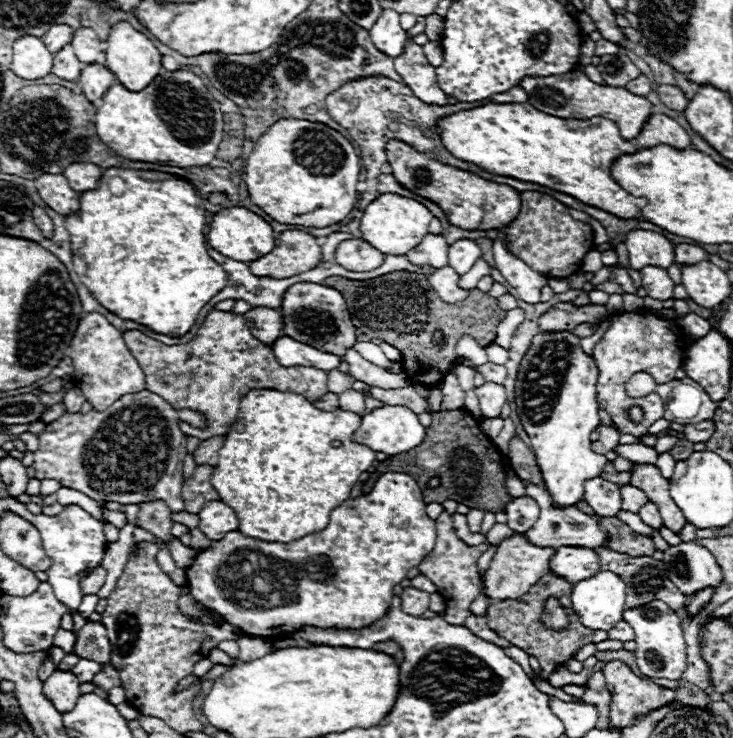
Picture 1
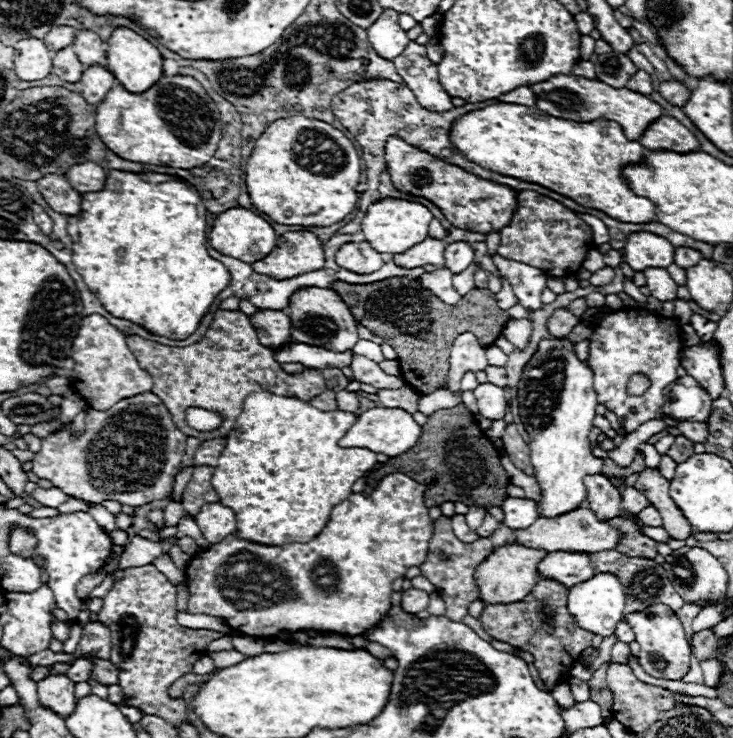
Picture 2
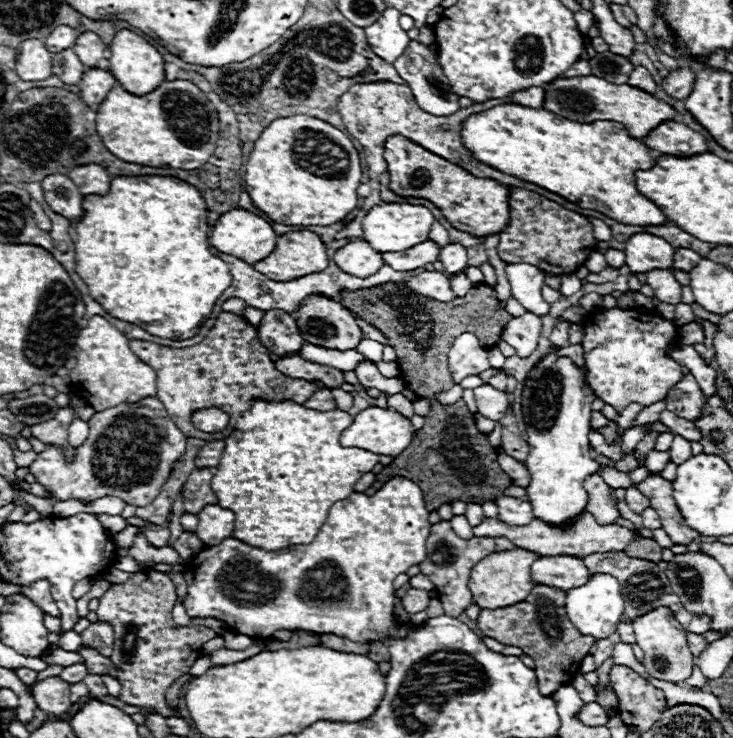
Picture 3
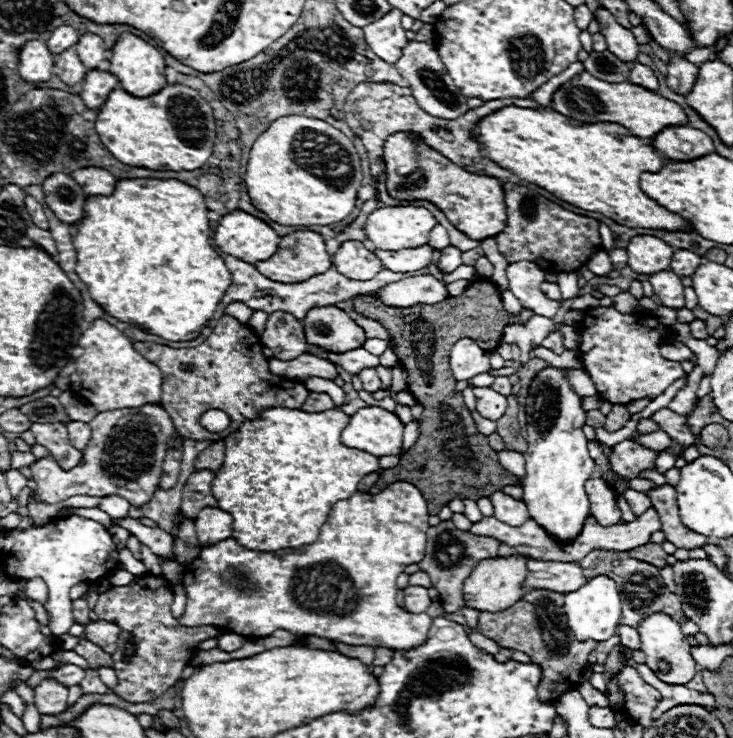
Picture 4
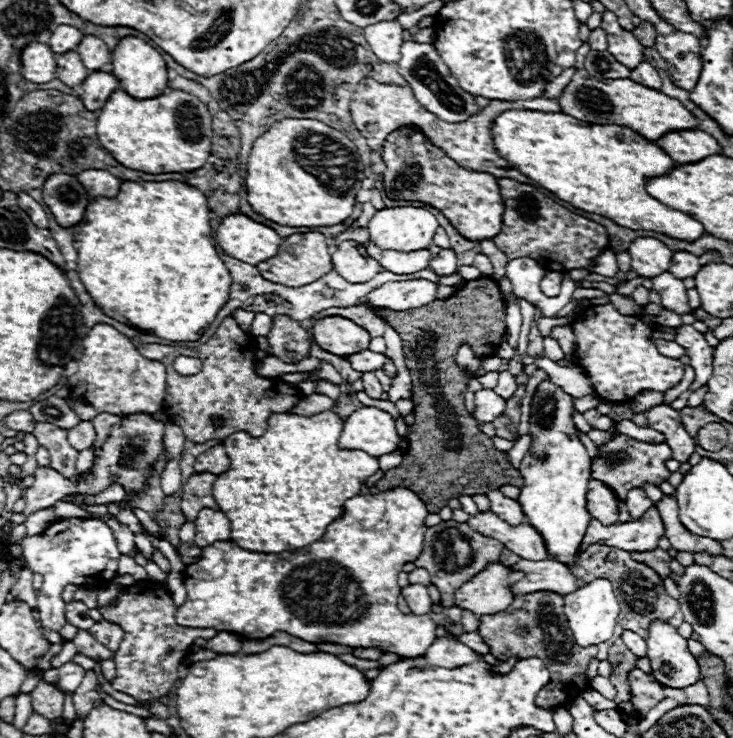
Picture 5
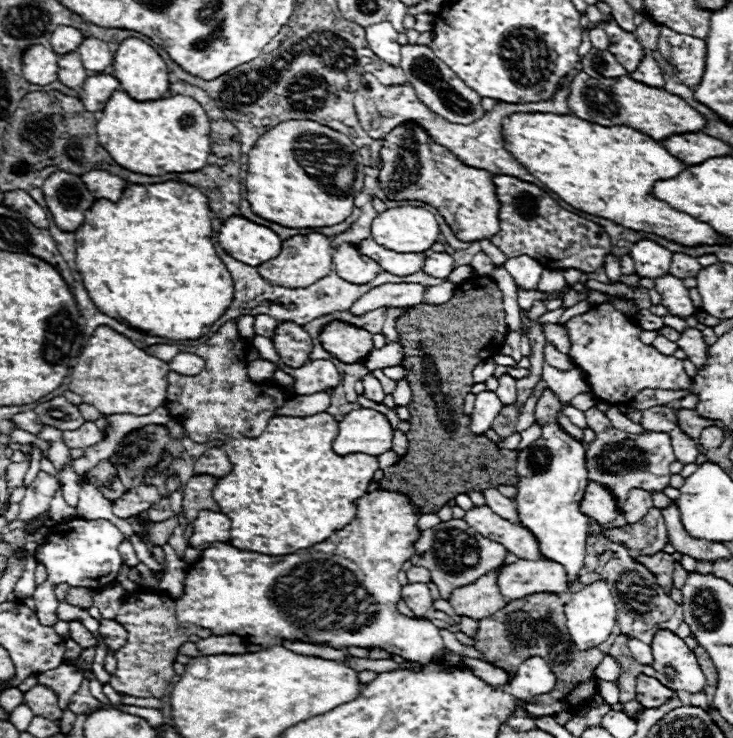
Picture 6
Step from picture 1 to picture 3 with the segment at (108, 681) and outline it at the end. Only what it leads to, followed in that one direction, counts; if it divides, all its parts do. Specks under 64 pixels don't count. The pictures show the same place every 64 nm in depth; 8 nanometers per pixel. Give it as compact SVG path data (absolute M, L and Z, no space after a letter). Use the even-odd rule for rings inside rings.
M82 646L82 648L78 650L78 654L82 654L82 658L84 658L86 668L88 668L90 674L104 674L104 672L108 672L108 674L116 676L116 670L114 670L114 664L110 662L110 658L102 656L96 648L86 648L86 646Z

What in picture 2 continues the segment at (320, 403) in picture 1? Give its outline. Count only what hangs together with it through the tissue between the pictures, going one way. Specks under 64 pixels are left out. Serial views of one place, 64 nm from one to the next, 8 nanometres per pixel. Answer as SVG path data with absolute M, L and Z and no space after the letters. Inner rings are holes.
M326 390L326 392L318 394L318 396L314 396L314 398L310 400L310 404L312 404L312 406L318 406L320 410L334 410L334 408L338 408L338 406L336 406L336 394L334 394L332 390Z

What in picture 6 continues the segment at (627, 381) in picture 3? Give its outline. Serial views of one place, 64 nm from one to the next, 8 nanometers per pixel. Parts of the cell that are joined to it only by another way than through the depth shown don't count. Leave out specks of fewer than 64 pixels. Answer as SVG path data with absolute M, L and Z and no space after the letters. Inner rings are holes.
M608 302L592 306L590 312L570 318L564 326L570 338L568 356L586 374L590 392L608 404L628 404L644 388L688 390L692 384L682 360L664 356L652 346L642 344L638 338L642 328Z

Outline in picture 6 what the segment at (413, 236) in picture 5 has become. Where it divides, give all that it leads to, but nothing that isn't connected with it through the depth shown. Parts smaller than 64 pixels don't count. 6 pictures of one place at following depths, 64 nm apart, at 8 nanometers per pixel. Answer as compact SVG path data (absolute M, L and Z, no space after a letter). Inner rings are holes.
M420 206L388 208L372 222L372 238L394 252L426 252L438 236L434 214Z

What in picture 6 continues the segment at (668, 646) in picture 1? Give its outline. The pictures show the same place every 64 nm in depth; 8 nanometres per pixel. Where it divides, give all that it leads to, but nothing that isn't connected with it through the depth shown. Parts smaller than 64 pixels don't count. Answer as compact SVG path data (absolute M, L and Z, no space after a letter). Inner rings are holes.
M670 630L656 632L652 640L652 656L656 678L670 690L702 692L706 678L694 656L694 652L684 644L682 638Z

